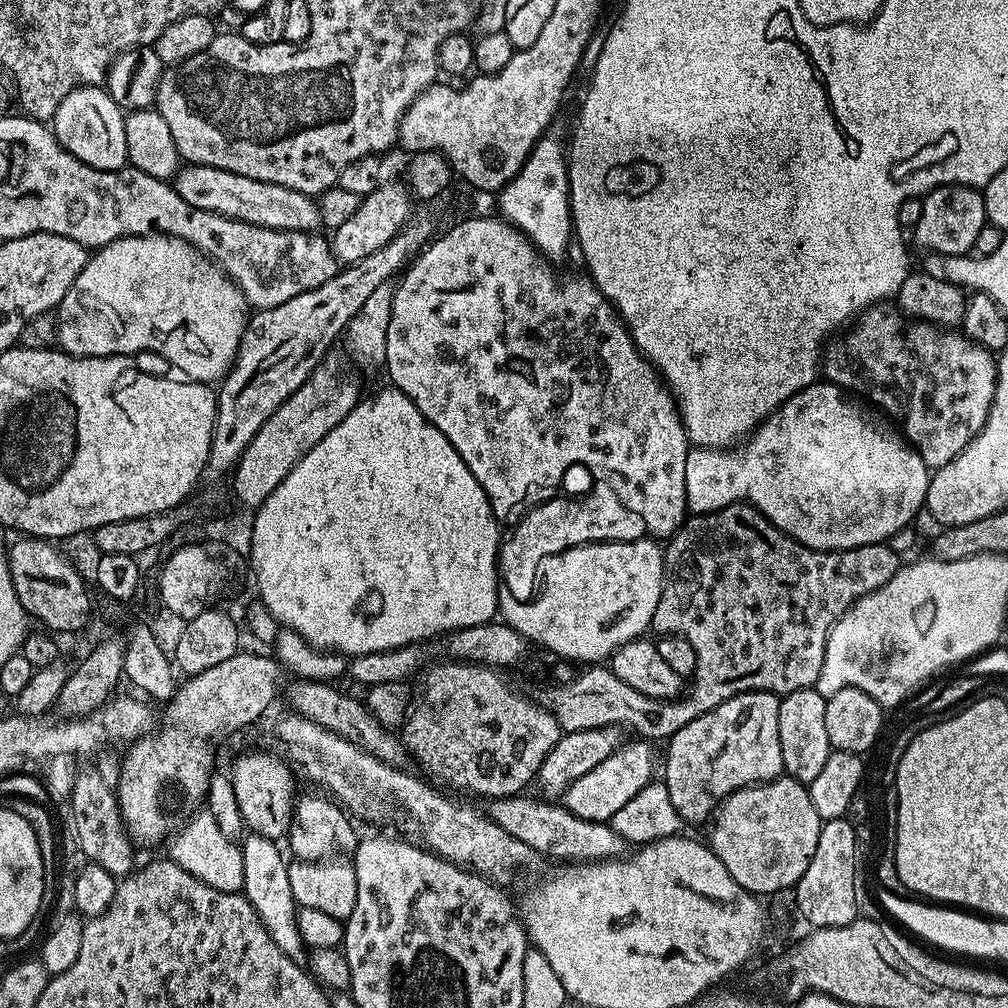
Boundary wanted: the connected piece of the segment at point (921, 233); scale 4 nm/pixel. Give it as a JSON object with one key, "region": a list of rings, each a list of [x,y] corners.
{"region":[[[947,184],[923,197],[922,218],[918,218],[914,229],[916,244],[924,248],[925,253],[963,256],[975,249],[978,230],[982,230],[985,223],[981,193],[961,184]]]}

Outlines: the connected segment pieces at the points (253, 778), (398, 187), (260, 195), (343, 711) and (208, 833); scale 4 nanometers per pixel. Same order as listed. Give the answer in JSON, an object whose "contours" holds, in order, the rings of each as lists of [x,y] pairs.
{"contours":[[[[248,752],[236,760],[232,768],[232,796],[236,799],[236,808],[240,816],[249,825],[251,831],[268,836],[274,841],[287,837],[288,828],[292,825],[292,810],[298,799],[296,784],[292,781],[293,769],[279,755],[271,756],[268,752]]],[[[381,183],[369,196],[363,197],[358,210],[354,210],[354,214],[331,233],[330,247],[337,261],[344,266],[357,264],[362,262],[362,258],[374,254],[374,250],[382,250],[382,246],[386,246],[390,238],[394,238],[394,234],[402,231],[408,223],[413,215],[412,204],[413,197],[403,183]]],[[[188,164],[176,173],[174,187],[178,195],[186,198],[190,206],[198,206],[198,210],[210,210],[231,220],[250,222],[254,226],[287,232],[316,232],[322,224],[320,206],[313,197],[290,190],[290,186],[246,178],[246,174],[234,174],[230,170],[205,164]]],[[[296,678],[292,682],[288,688],[288,704],[295,715],[346,738],[352,744],[358,745],[363,752],[391,764],[393,768],[404,768],[409,763],[410,757],[403,739],[395,731],[382,727],[363,699],[355,700],[352,696],[343,696],[336,686],[322,680]]],[[[197,810],[187,817],[188,825],[184,829],[181,827],[171,837],[170,843],[167,845],[167,848],[169,847],[167,855],[178,866],[182,866],[182,870],[186,870],[190,874],[194,874],[194,878],[206,882],[206,886],[214,886],[214,890],[223,892],[240,892],[244,886],[240,845],[235,839],[232,841],[224,833],[224,828],[216,821],[214,813],[204,811]]]]}

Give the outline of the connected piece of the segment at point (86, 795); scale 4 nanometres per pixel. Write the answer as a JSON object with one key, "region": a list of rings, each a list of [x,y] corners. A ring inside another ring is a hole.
{"region":[[[95,770],[77,771],[76,781],[72,787],[70,805],[72,804],[72,822],[70,828],[76,832],[78,846],[85,861],[102,866],[102,870],[110,870],[110,874],[117,878],[123,878],[133,871],[132,868],[132,851],[134,845],[128,831],[124,829],[124,819],[120,813],[120,803],[116,800],[116,793],[106,782],[102,782],[102,774]]]}

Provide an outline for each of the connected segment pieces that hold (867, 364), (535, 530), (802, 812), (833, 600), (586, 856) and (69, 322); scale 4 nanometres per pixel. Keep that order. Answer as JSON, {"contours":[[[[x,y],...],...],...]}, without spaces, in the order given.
{"contours":[[[[881,302],[869,308],[867,312],[863,313],[863,315],[855,321],[854,327],[856,327],[856,329],[854,329],[853,332],[845,331],[843,335],[833,339],[831,343],[825,347],[822,353],[822,376],[827,383],[836,384],[840,388],[855,394],[857,397],[863,398],[867,403],[879,409],[881,413],[891,417],[898,425],[899,431],[902,433],[904,439],[919,452],[922,462],[926,462],[928,469],[935,470],[946,466],[946,462],[958,458],[958,454],[962,454],[962,450],[966,450],[968,443],[982,430],[982,426],[990,414],[990,406],[994,398],[994,390],[996,389],[997,357],[989,352],[988,349],[982,347],[981,344],[969,340],[968,337],[964,335],[963,331],[953,330],[951,327],[941,326],[939,324],[906,322],[905,317],[901,315],[895,307],[892,307],[892,309],[887,308],[888,306],[887,303]]],[[[596,480],[585,496],[554,496],[537,503],[511,529],[511,536],[501,543],[497,556],[497,575],[507,592],[516,601],[528,603],[535,597],[543,563],[550,554],[588,543],[620,543],[641,539],[646,533],[645,520],[622,502],[613,487],[604,480]]],[[[777,778],[731,792],[712,813],[712,829],[706,840],[722,866],[730,870],[730,878],[734,878],[738,886],[753,894],[784,892],[787,888],[788,891],[795,889],[802,874],[806,874],[806,866],[810,866],[810,858],[814,858],[814,846],[818,846],[821,823],[818,810],[814,810],[814,802],[810,802],[807,787],[791,778]]],[[[737,502],[726,506],[722,510],[714,510],[713,512],[707,512],[701,516],[695,514],[689,515],[685,519],[684,523],[680,525],[677,532],[672,533],[670,539],[667,541],[664,548],[664,589],[662,590],[662,598],[658,598],[658,610],[654,610],[654,618],[652,619],[651,629],[656,632],[657,635],[671,635],[682,636],[690,642],[694,647],[695,662],[696,662],[696,677],[699,678],[700,684],[732,684],[732,693],[738,695],[739,692],[772,692],[775,696],[781,698],[789,696],[794,690],[802,690],[803,688],[811,688],[818,682],[818,674],[822,670],[822,658],[826,654],[826,642],[828,641],[828,635],[830,630],[837,622],[840,621],[842,613],[848,609],[851,604],[858,602],[866,594],[870,594],[874,590],[878,590],[886,584],[894,576],[896,571],[902,567],[901,553],[895,552],[888,548],[887,543],[882,544],[867,544],[866,546],[858,546],[857,548],[847,548],[846,550],[838,550],[837,552],[820,552],[817,548],[807,548],[804,544],[799,544],[794,538],[787,536],[782,530],[775,528],[767,518],[760,513],[760,511],[747,502]]],[[[528,794],[492,798],[487,801],[486,815],[533,853],[553,856],[560,860],[556,862],[595,862],[614,860],[625,855],[626,843],[623,837],[615,833],[608,822],[590,822],[575,816],[563,803],[549,802],[544,798],[535,799],[531,800]]],[[[153,234],[151,236],[123,236],[107,244],[105,248],[95,249],[89,255],[82,274],[78,274],[74,286],[70,286],[66,298],[62,298],[60,307],[54,316],[54,323],[56,325],[56,340],[59,347],[70,356],[135,357],[137,355],[136,352],[157,352],[162,359],[169,360],[180,371],[177,373],[183,374],[189,380],[199,380],[201,382],[213,382],[212,380],[216,380],[215,382],[220,382],[223,381],[228,374],[229,368],[236,362],[236,355],[244,337],[244,329],[248,327],[249,319],[250,305],[248,299],[242,294],[240,287],[213,260],[209,260],[194,245],[178,239],[177,236]]]]}

